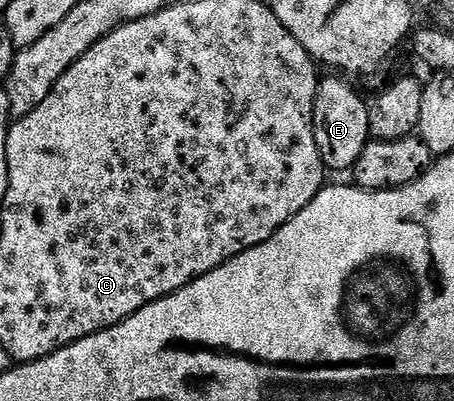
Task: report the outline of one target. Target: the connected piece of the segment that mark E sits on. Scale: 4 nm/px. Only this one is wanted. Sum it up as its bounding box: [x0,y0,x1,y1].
[314,74,370,173]

